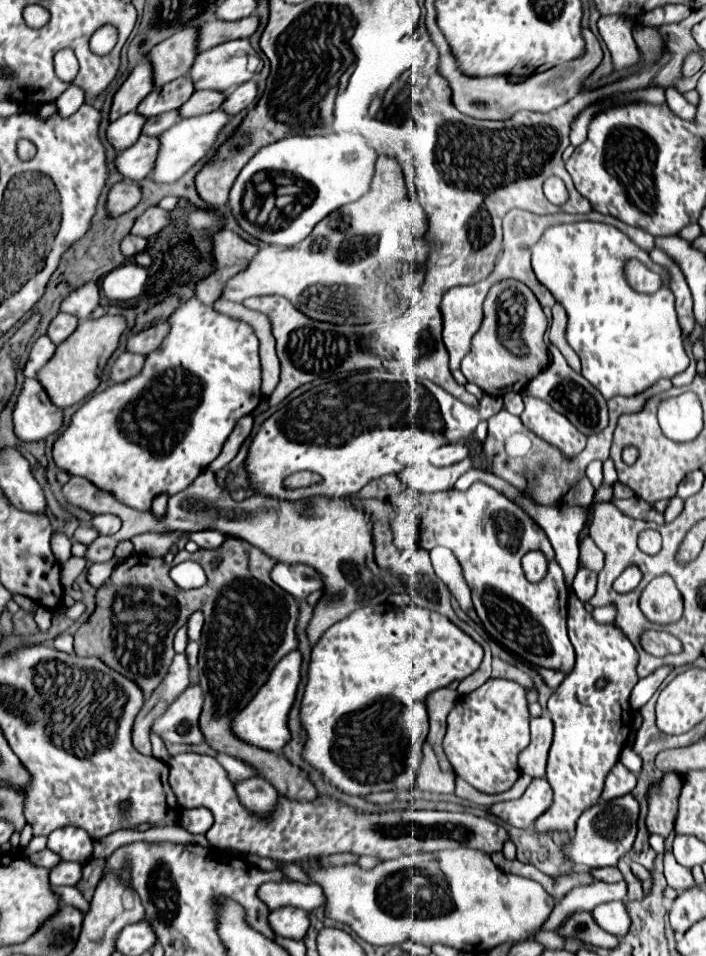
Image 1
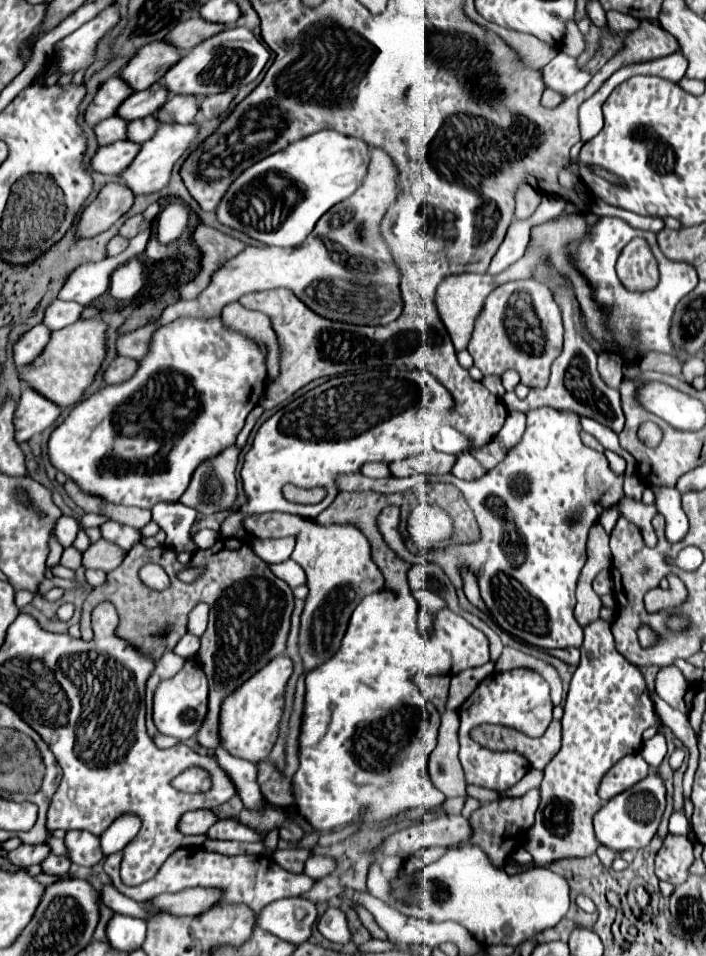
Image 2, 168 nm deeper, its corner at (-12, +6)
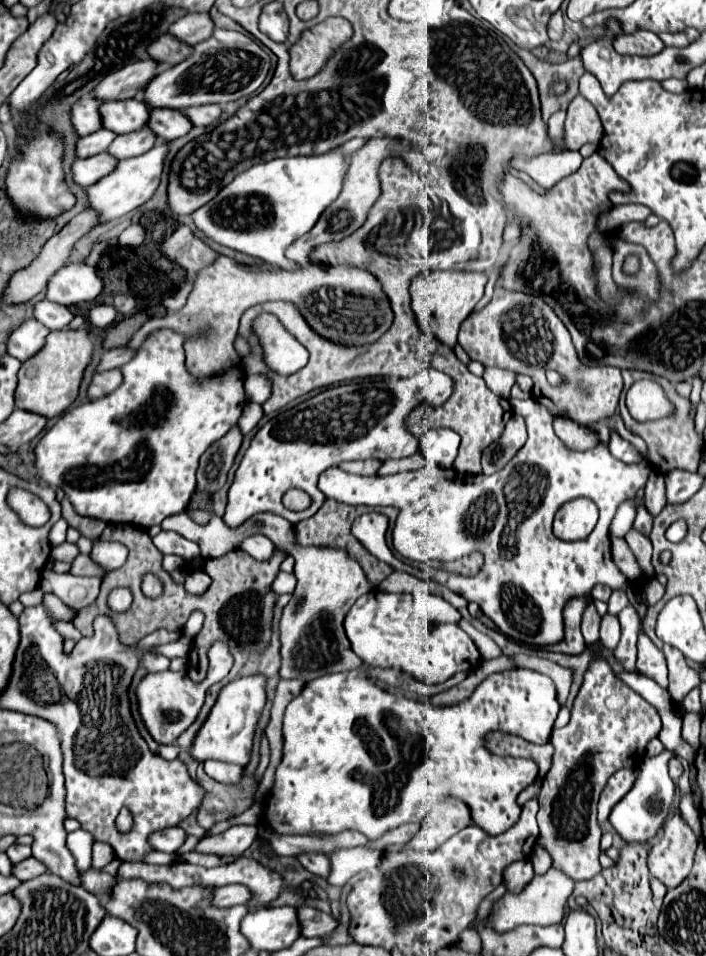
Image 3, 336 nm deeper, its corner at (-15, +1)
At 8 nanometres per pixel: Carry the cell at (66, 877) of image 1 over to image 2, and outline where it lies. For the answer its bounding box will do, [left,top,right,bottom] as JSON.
[42,855,72,875]

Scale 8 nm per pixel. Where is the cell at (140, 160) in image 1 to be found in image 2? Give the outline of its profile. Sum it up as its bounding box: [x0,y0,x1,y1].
[92,141,140,175]

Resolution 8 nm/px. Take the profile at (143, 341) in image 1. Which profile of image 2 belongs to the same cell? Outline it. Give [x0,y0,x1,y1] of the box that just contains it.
[116,323,160,361]

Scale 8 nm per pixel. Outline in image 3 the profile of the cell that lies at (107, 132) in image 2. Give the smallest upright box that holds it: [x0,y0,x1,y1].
[75,128,115,158]

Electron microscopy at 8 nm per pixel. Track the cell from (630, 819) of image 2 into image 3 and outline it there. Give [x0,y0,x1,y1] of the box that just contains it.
[609,750,675,842]

